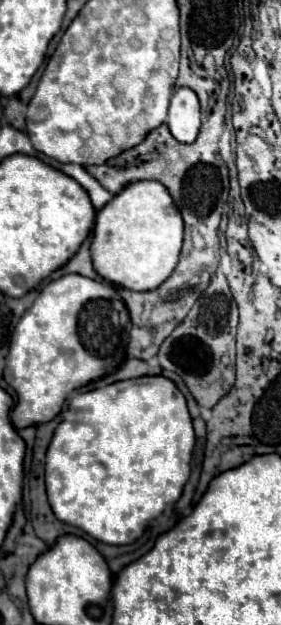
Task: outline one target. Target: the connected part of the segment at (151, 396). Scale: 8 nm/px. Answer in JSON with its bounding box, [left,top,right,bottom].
[45,377,195,545]

